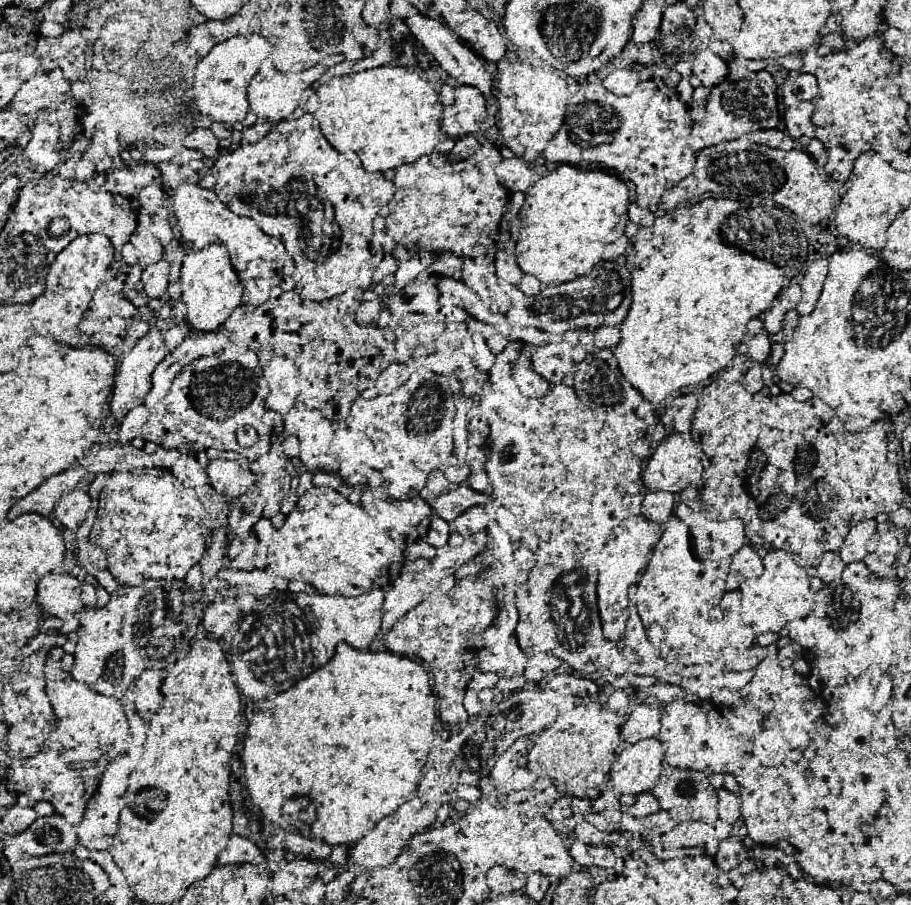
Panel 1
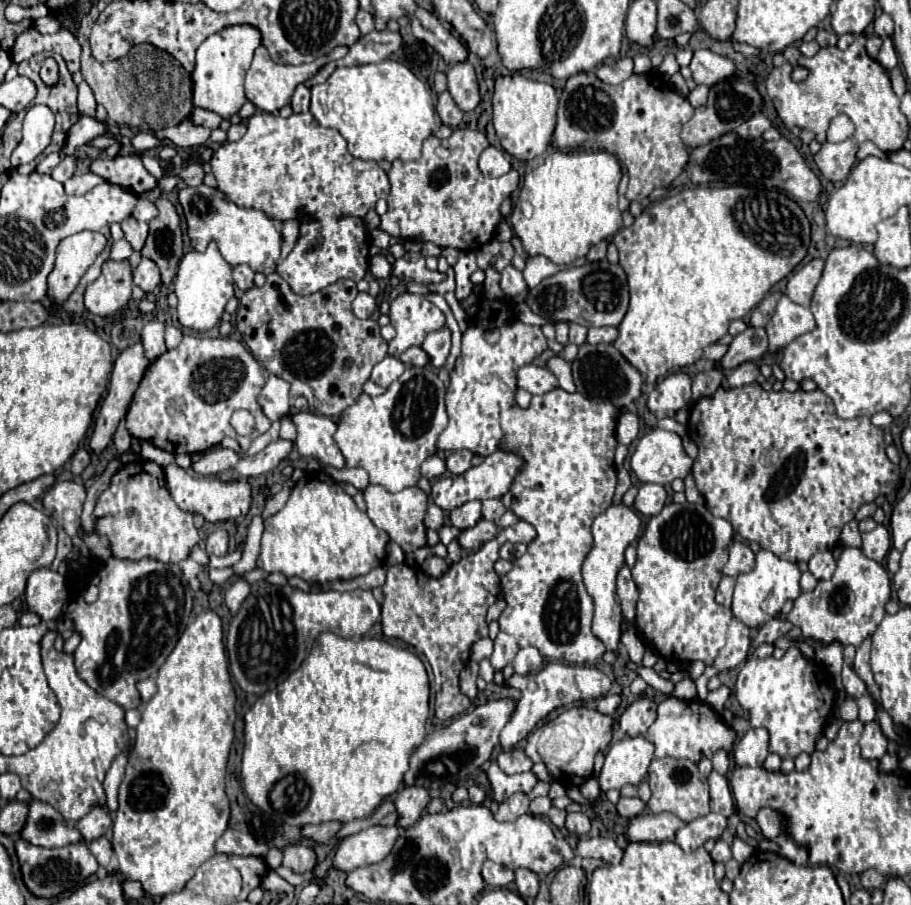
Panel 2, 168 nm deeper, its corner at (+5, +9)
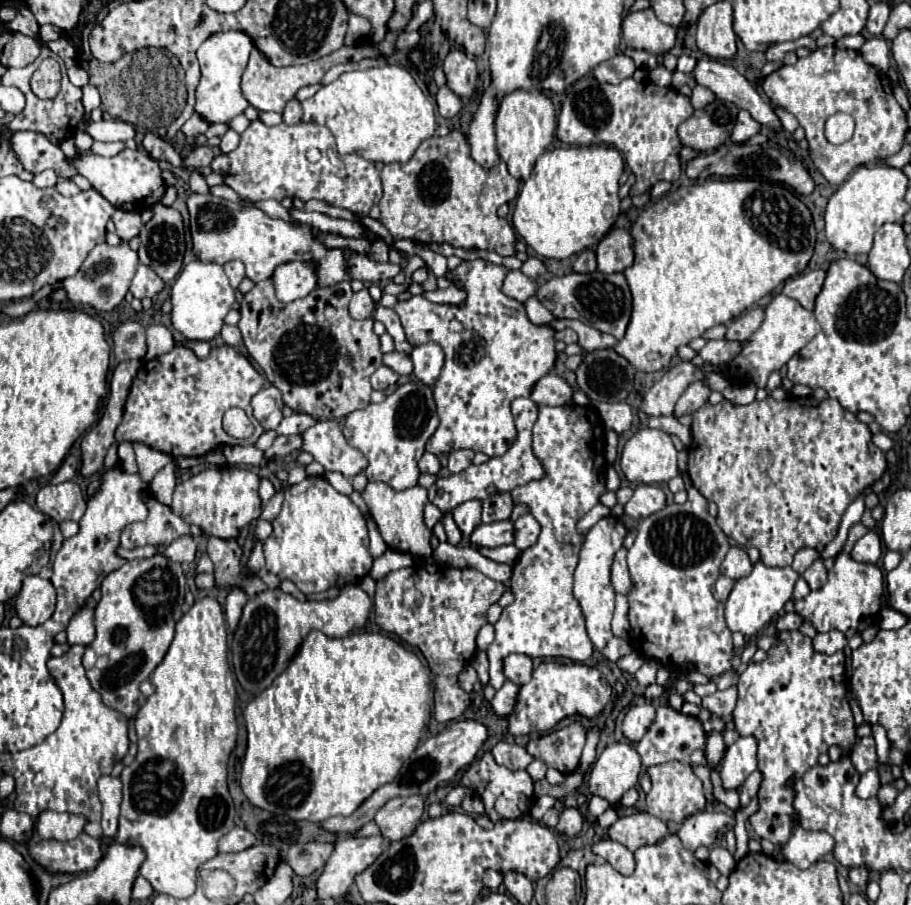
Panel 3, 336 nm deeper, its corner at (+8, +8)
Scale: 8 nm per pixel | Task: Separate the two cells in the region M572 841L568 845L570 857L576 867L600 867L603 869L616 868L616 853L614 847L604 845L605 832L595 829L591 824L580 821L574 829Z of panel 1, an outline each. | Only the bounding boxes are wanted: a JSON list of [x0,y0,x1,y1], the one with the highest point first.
[[573,821,605,846],[568,838,616,869]]

